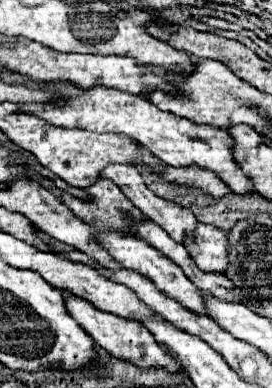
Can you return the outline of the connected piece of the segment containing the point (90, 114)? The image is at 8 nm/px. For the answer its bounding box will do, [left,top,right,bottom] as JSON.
[16,81,254,193]

